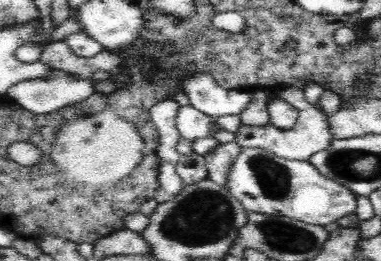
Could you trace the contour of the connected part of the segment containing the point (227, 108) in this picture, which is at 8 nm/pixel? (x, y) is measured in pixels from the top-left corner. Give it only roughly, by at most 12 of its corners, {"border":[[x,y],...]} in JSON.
{"border":[[189,73],[180,107],[192,105],[216,119],[241,115],[249,89],[221,87],[208,73]]}

